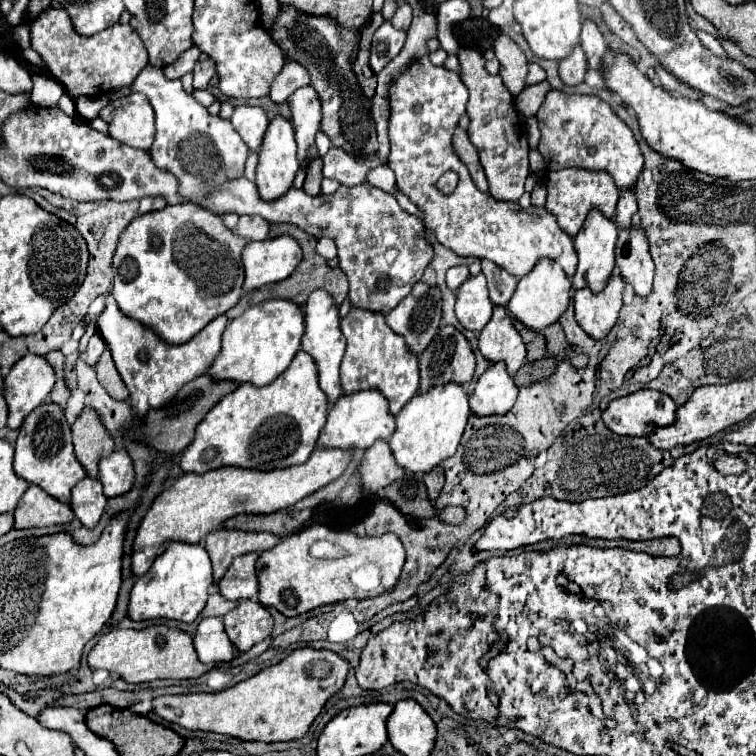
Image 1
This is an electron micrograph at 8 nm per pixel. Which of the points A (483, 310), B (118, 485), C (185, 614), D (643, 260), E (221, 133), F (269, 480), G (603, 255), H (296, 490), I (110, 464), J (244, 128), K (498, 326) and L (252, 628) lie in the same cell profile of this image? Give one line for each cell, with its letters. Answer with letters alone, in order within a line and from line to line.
A
B I
C
D
E
F H
G
J
K
L

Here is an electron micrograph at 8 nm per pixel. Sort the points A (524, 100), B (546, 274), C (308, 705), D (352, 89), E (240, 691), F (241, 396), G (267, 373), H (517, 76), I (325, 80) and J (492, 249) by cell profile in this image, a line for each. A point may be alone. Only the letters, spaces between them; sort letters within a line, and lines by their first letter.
A
B
C E
D I
F
G
H
J

